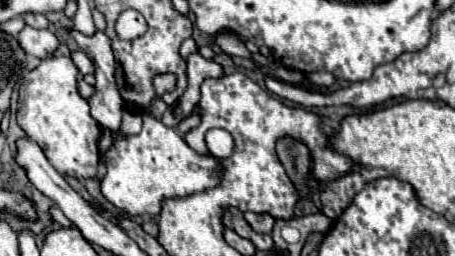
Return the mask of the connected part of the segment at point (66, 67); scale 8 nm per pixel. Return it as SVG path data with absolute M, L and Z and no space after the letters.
M52 56L42 60L38 68L26 72L22 78L16 118L18 126L30 140L36 140L58 172L74 178L94 178L100 168L98 138L102 128L90 116L88 102L78 94L76 74L78 68L70 58Z

